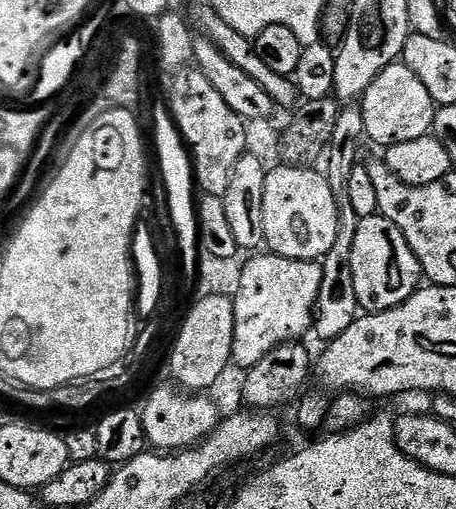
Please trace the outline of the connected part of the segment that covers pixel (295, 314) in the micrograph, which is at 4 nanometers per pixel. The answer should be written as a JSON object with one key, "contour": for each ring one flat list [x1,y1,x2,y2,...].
{"contour":[[271,253,245,262,233,303,233,364,241,369,258,365,278,345,303,340,314,323,323,269,310,259,291,259]]}

